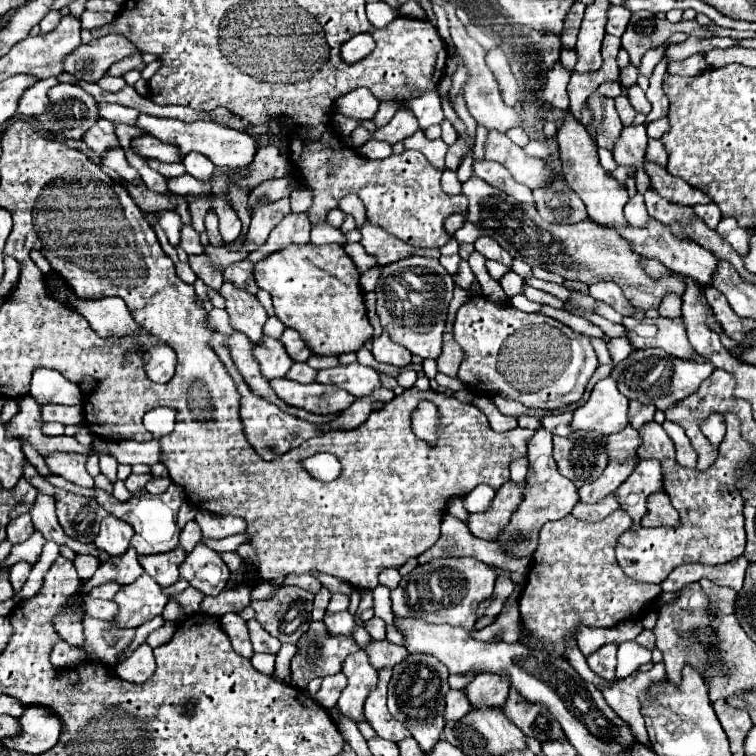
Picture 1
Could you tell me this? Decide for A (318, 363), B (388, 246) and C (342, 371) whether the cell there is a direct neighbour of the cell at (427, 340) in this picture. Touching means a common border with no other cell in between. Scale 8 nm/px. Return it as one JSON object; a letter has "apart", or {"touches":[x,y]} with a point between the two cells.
{"A":"apart","B":{"touches":[410,256]},"C":"apart"}

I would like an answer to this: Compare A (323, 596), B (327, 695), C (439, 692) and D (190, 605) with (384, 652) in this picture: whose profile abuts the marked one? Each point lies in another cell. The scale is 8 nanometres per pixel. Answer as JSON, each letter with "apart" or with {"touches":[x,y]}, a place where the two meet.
{"A":"apart","B":"apart","C":{"touches":[401,661]},"D":"apart"}

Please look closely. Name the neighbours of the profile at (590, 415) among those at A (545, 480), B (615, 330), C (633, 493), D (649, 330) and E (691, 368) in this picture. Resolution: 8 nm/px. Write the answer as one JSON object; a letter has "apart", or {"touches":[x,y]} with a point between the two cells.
{"A":"apart","B":"apart","C":"apart","D":"apart","E":{"touches":[618,388]}}

